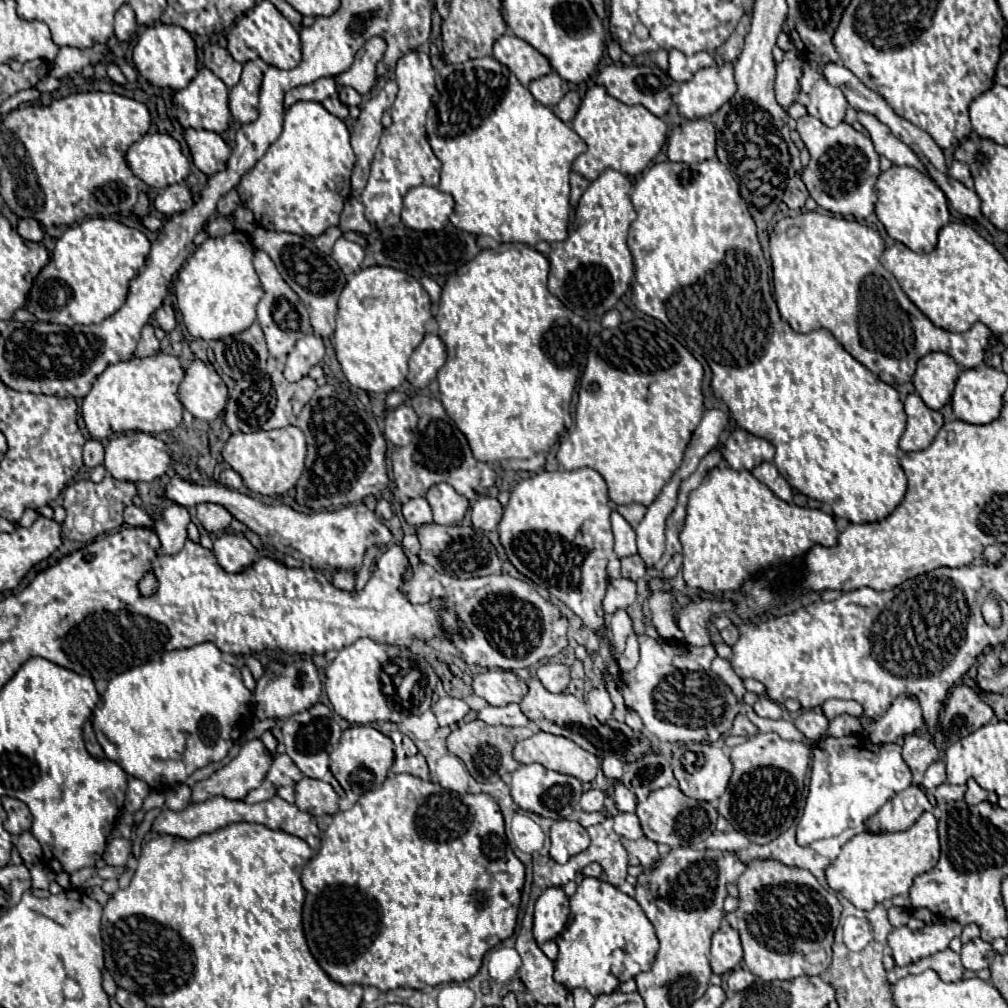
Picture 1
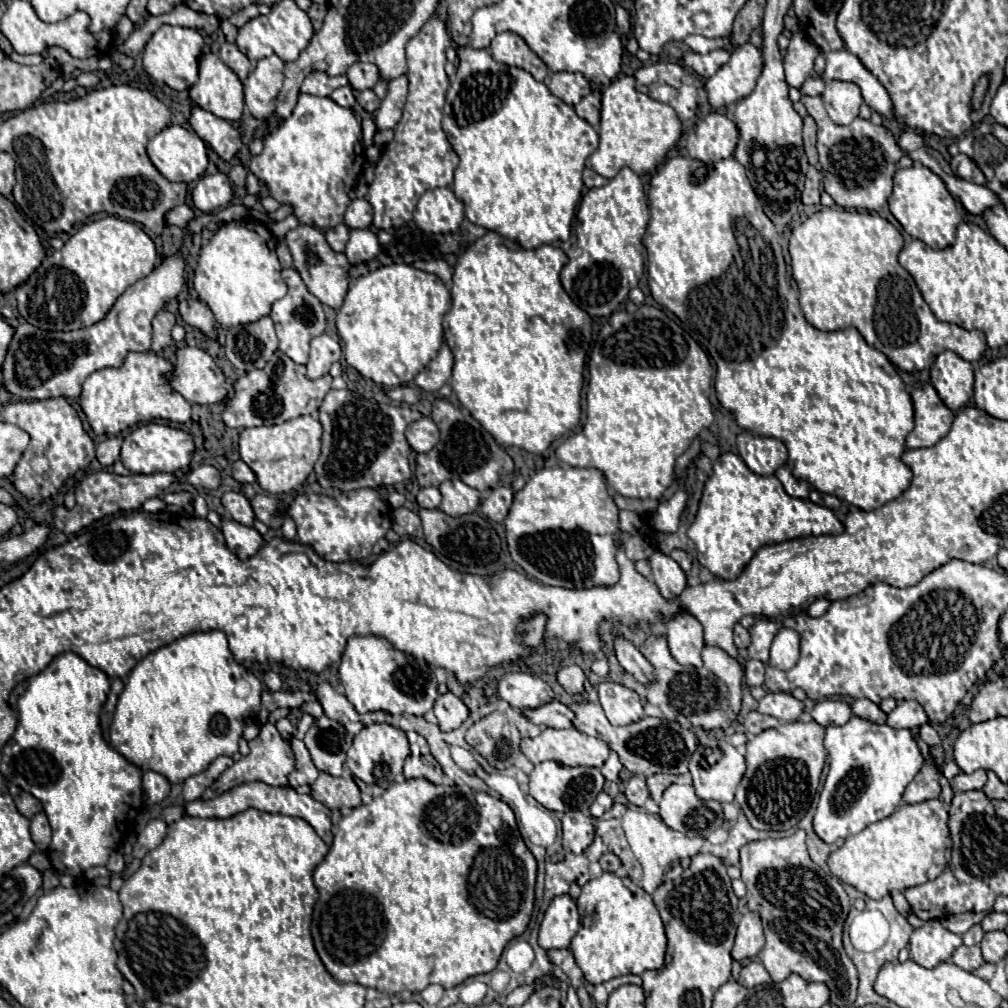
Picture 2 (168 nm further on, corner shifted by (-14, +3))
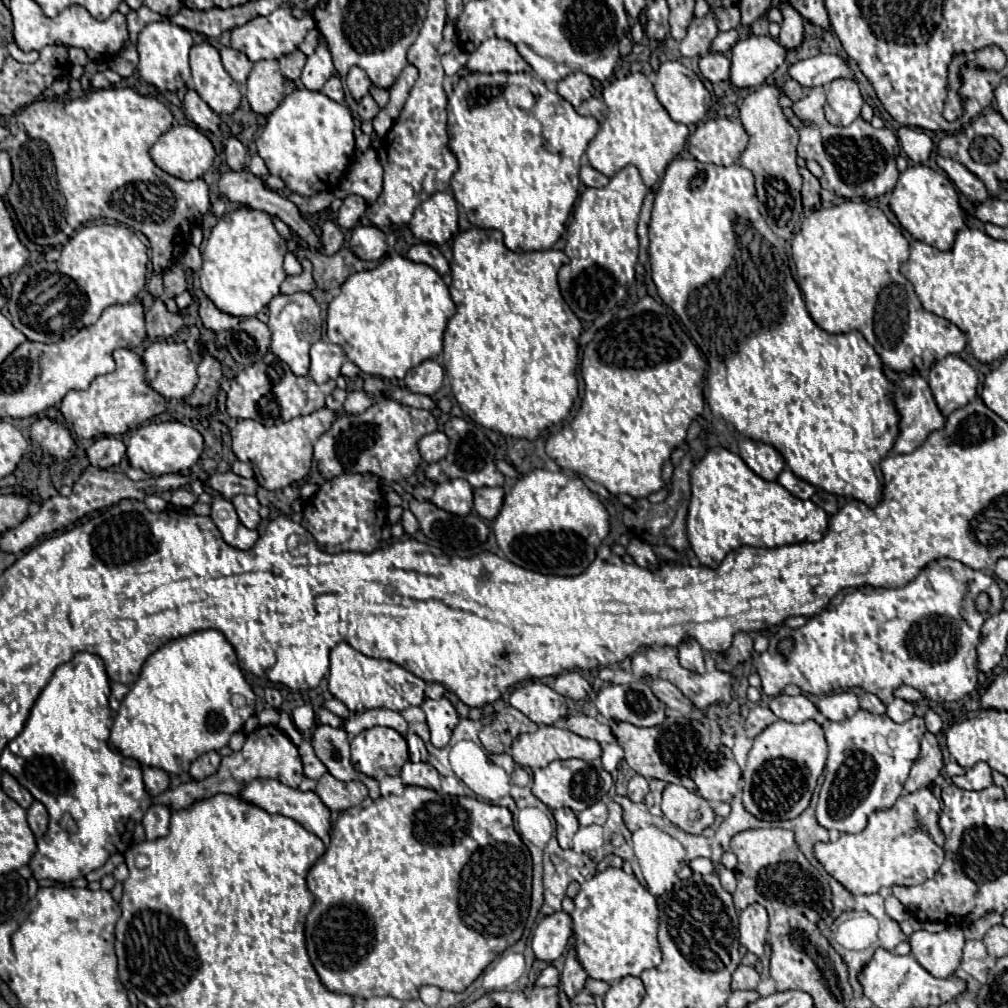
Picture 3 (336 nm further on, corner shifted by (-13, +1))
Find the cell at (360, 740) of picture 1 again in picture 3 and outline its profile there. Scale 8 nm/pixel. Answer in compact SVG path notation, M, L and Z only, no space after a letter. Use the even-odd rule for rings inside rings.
M375 726L369 730L363 730L361 734L357 734L351 740L351 762L355 766L355 770L359 770L361 774L375 778L375 780L383 780L385 776L399 776L399 770L403 768L403 764L409 760L409 750L407 750L407 742L405 738L395 732L393 728L387 726Z

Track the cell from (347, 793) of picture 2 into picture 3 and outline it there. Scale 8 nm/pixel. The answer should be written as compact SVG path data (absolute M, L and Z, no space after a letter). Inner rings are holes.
M323 774L323 778L317 780L315 792L329 810L337 812L360 805L368 796L368 789L362 782L341 782L331 774Z

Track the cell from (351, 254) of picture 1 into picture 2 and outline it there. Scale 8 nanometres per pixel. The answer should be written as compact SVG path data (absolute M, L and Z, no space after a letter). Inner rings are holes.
M364 228L364 230L350 230L350 240L346 244L346 258L350 264L360 264L372 260L380 252L378 236L374 230Z

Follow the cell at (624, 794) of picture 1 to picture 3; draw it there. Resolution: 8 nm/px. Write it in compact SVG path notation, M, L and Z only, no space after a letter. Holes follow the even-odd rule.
M635 774L635 776L629 780L629 784L627 784L627 798L629 798L631 802L643 802L645 796L647 796L647 792L649 792L647 780L645 780L643 776Z

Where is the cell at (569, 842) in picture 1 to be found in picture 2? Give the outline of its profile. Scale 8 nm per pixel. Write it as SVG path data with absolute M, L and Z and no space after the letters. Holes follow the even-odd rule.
M570 810L562 816L562 846L574 854L582 854L592 844L594 828L588 816L580 810Z

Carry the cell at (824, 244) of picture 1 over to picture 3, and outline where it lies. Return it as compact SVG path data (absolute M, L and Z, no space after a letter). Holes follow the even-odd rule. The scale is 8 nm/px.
M843 202L839 206L817 210L803 220L799 234L793 236L791 248L797 284L813 322L831 334L859 330L875 348L881 362L891 370L929 370L937 360L947 354L959 354L969 346L969 338L955 324L923 310L913 284L899 272L901 262L909 258L909 242L879 208L873 208L867 202Z

